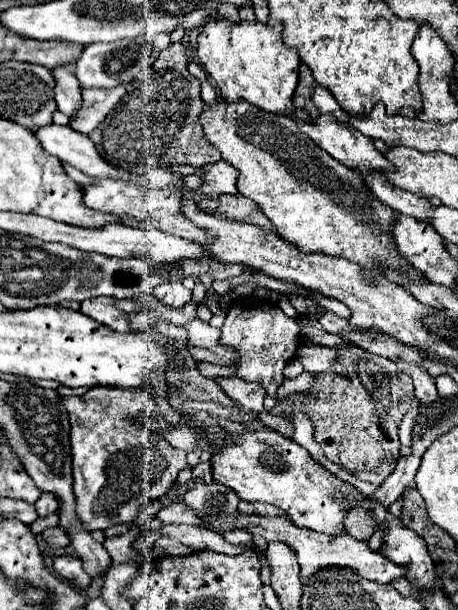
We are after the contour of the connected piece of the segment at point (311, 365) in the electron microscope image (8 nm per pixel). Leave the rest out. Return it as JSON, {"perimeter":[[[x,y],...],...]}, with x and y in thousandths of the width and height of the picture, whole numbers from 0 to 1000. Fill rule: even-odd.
{"perimeter":[[[662,562],[653,569],[648,589],[662,595],[666,608],[675,611],[692,611],[692,608],[718,608],[731,602],[740,582],[731,572],[705,569],[705,566],[688,566],[688,562]]]}

